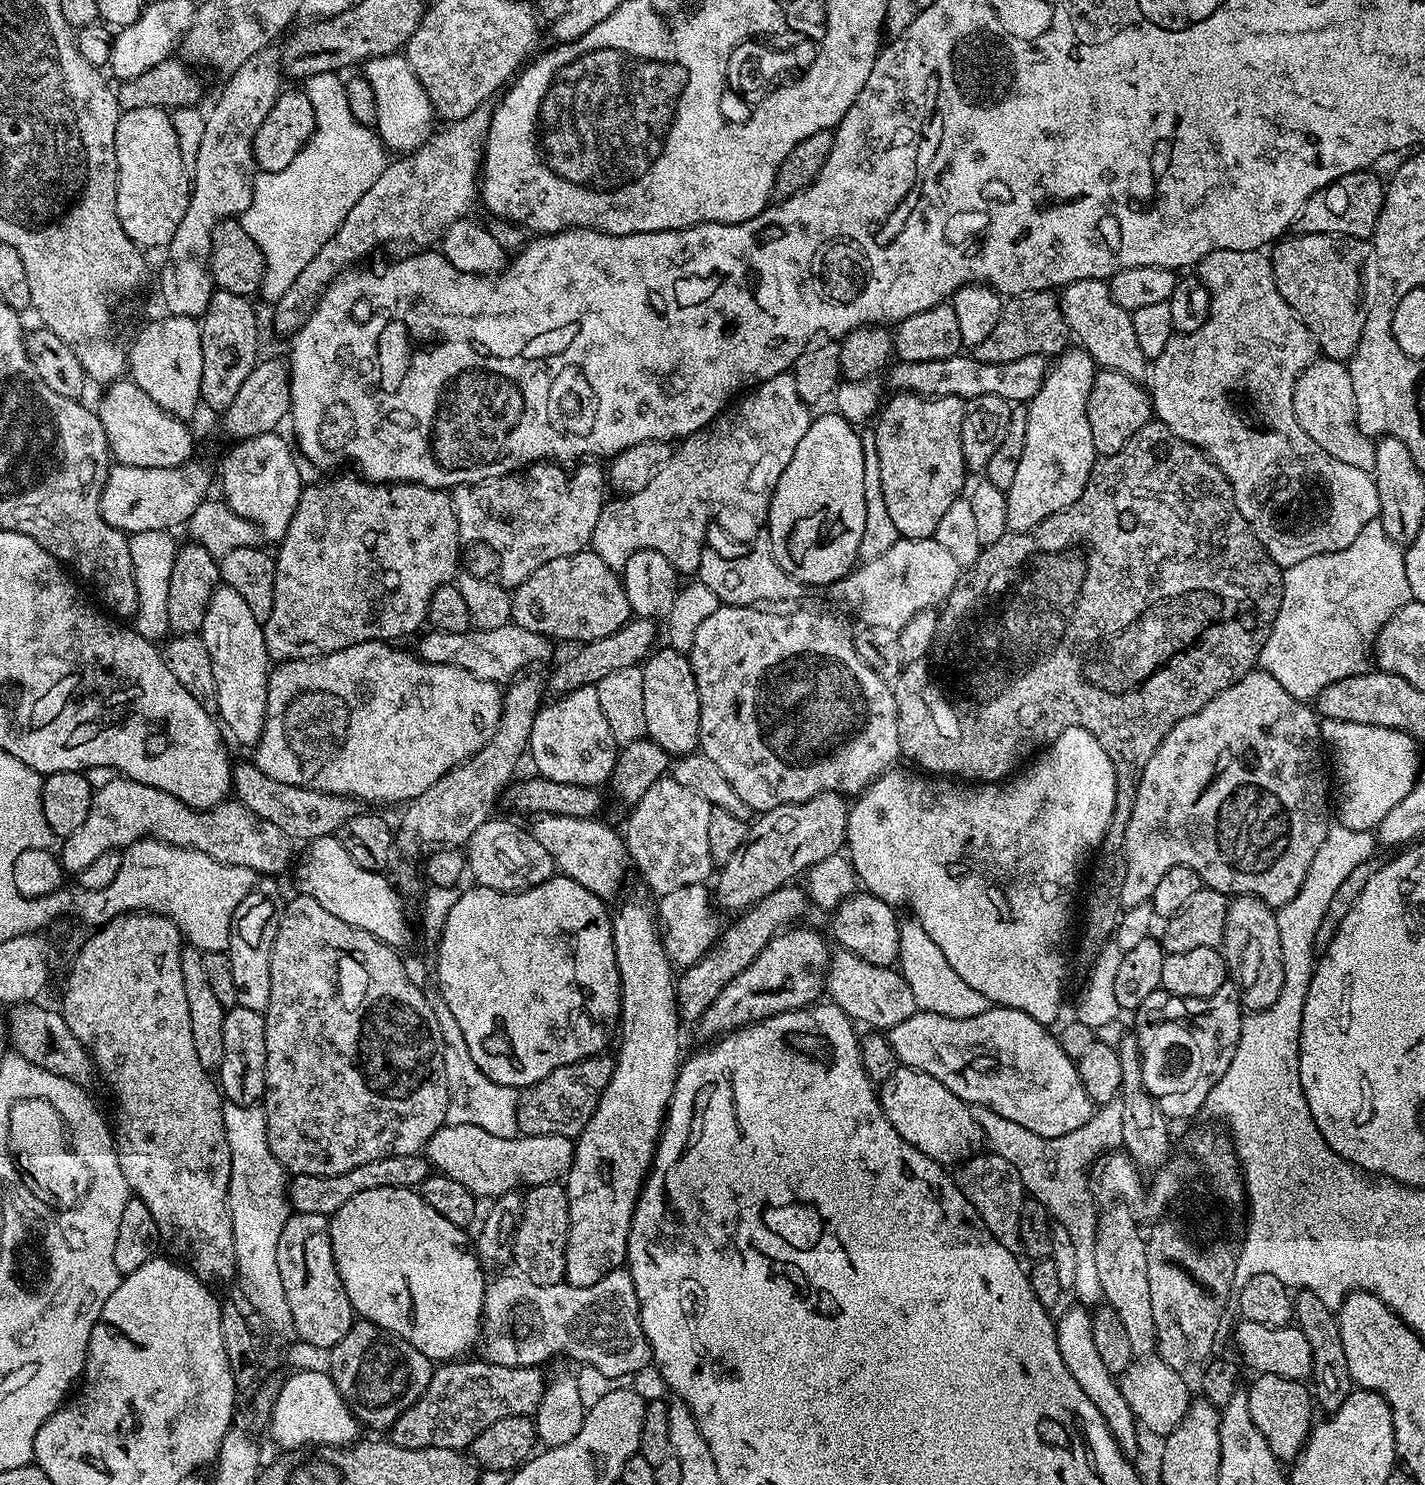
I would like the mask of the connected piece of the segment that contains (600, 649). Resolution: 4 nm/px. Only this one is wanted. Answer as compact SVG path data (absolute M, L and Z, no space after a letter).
M638 616L623 624L618 630L614 630L614 634L610 634L606 638L598 638L591 640L589 644L579 645L573 656L566 657L552 673L547 673L547 691L553 697L559 698L582 686L596 685L609 674L615 674L618 670L626 670L626 666L643 665L653 649L657 647L656 628L658 628L657 621Z

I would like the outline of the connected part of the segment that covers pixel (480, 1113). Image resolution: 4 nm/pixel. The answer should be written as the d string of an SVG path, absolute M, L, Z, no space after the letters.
M438 994L429 995L428 1001L434 1010L434 1018L438 1018L438 1030L442 1030L444 1069L448 1087L447 1123L482 1126L482 1130L490 1130L490 1134L495 1134L498 1138L515 1138L520 1132L520 1092L486 1078L486 1074L482 1074L482 1070L478 1070L478 1066L474 1064L474 1058L470 1058L470 1046L466 1046L466 1038L462 1038L458 1021L455 1020L454 1014L450 1014L450 1006L446 1006L446 1002Z

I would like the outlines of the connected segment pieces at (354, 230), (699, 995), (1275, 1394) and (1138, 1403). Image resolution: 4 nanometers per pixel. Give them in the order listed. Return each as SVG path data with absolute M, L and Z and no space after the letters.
M480 107L461 120L454 120L443 125L444 129L433 131L432 135L420 145L413 148L407 154L400 154L396 161L385 163L382 174L378 174L378 179L354 202L354 207L350 209L350 214L338 226L338 230L306 262L306 270L294 278L294 286L282 294L282 298L275 301L276 313L272 316L272 324L280 332L291 333L303 321L310 305L323 293L324 289L340 275L341 272L351 269L355 260L360 260L363 256L371 254L375 248L380 248L383 244L416 244L417 249L424 250L435 245L444 235L444 229L455 224L461 217L469 215L472 203L478 200L478 177L482 172L484 163L484 143L488 137L488 127L492 121L492 113L487 107Z
M795 883L785 884L784 887L774 890L774 894L766 894L766 898L762 898L743 914L737 915L733 919L736 921L729 928L727 925L723 929L719 940L713 944L710 951L697 964L687 965L681 971L684 972L681 976L679 973L675 986L676 1007L681 1021L699 1020L706 1006L710 1006L710 1002L714 1002L714 998L722 994L722 986L726 986L730 978L741 974L746 966L750 966L758 954L762 953L763 948L777 936L777 933L799 921L796 919L810 908L810 901L805 889L796 887Z
M1260 1374L1256 1381L1246 1388L1250 1418L1254 1418L1254 1426L1262 1430L1262 1438L1266 1438L1266 1446L1281 1462L1295 1461L1308 1443L1308 1434L1312 1430L1314 1417L1314 1396L1307 1383L1278 1378L1278 1374Z
M1153 1354L1133 1359L1132 1365L1118 1378L1122 1397L1126 1398L1136 1416L1137 1425L1144 1432L1153 1432L1157 1438L1163 1438L1182 1422L1194 1396L1188 1393L1188 1384L1180 1376L1183 1375L1177 1369L1166 1366L1166 1362Z

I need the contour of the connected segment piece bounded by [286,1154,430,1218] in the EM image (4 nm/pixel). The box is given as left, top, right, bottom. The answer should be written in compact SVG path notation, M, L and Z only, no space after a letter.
M423 1155L378 1158L378 1162L366 1162L366 1166L354 1166L354 1170L346 1170L346 1174L334 1174L333 1176L293 1175L287 1181L286 1195L292 1212L322 1214L330 1218L346 1201L354 1198L354 1194L362 1194L362 1190L378 1190L379 1188L416 1190L429 1175L430 1165Z

